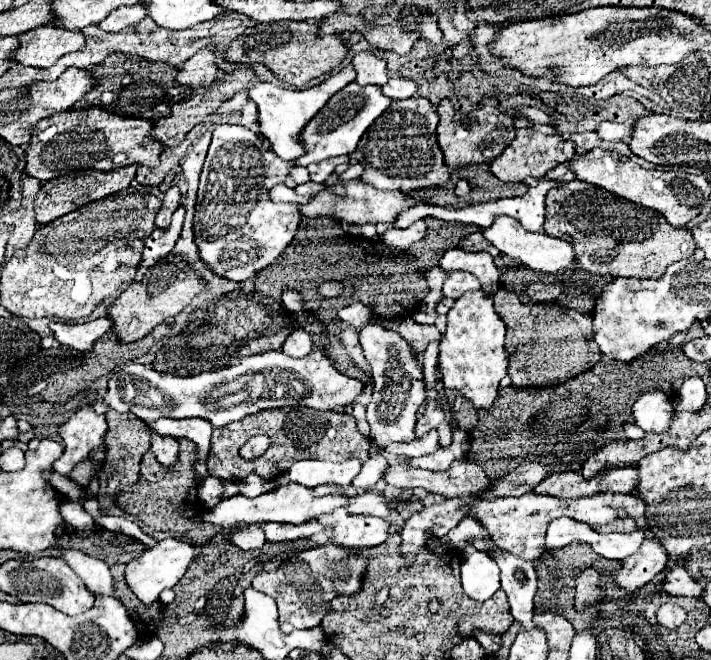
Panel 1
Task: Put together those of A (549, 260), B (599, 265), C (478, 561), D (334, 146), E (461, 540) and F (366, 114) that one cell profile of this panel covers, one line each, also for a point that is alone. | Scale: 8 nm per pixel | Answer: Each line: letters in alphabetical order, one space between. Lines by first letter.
A
B
C
D F
E

